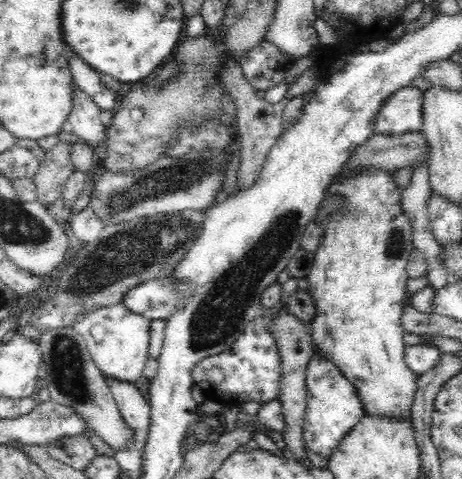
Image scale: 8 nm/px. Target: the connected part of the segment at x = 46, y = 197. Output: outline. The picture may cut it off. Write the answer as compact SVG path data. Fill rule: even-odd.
M67 142L56 143L44 153L36 174L31 178L37 186L37 200L46 209L61 197L62 187L75 169L70 160L71 146Z

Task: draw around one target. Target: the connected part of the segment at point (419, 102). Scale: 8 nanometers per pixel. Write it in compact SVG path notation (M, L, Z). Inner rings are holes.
M408 86L394 92L380 110L376 134L421 133L424 117L424 91Z

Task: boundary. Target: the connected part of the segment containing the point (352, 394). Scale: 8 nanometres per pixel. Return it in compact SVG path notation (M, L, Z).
M315 353L306 370L305 391L307 405L304 413L303 439L308 450L330 459L349 430L363 417L364 401L358 387L351 383L330 360L321 360Z

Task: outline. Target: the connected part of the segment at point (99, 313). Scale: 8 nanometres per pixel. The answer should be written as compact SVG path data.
M120 302L78 313L71 327L85 340L94 364L105 379L135 384L142 378L149 359L149 321L143 316L129 312Z

